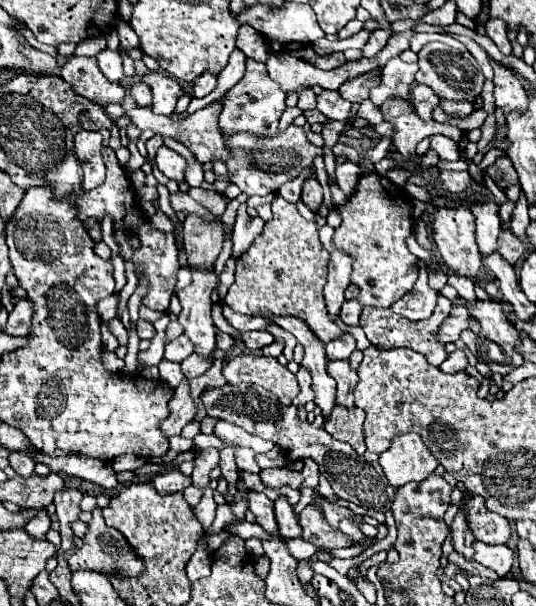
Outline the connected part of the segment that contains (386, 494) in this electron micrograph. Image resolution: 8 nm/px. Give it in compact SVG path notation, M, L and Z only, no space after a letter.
M225 384L221 388L205 388L201 394L201 404L207 410L207 416L217 420L227 420L255 436L271 440L279 446L279 466L287 466L289 462L313 458L319 464L319 472L327 478L337 498L353 502L363 508L373 508L379 512L391 510L391 502L395 500L395 488L389 486L381 466L369 464L363 456L359 456L351 444L339 442L331 438L323 428L323 418L317 416L313 424L299 420L295 406L283 406L279 400L261 386L231 386Z

